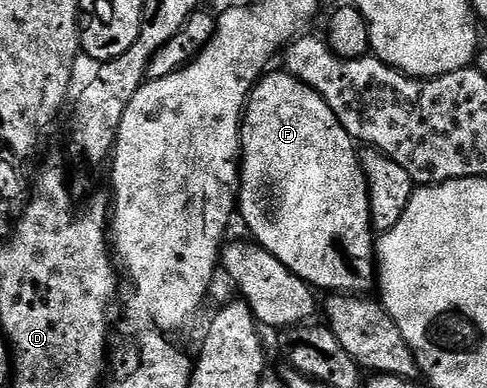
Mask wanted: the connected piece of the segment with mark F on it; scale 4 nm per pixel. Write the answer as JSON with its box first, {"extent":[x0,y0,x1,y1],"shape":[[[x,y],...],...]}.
{"extent":[237,69,375,293],"shape":[[[284,69],[270,70],[262,74],[257,85],[249,94],[249,101],[245,104],[245,113],[241,117],[241,189],[237,193],[239,219],[245,222],[258,247],[267,249],[291,271],[297,274],[313,289],[322,287],[325,293],[369,293],[375,287],[375,232],[371,221],[371,205],[369,204],[369,183],[361,168],[361,156],[358,144],[343,129],[339,117],[331,113],[331,105],[315,93],[306,83],[300,83],[294,75]]]}

